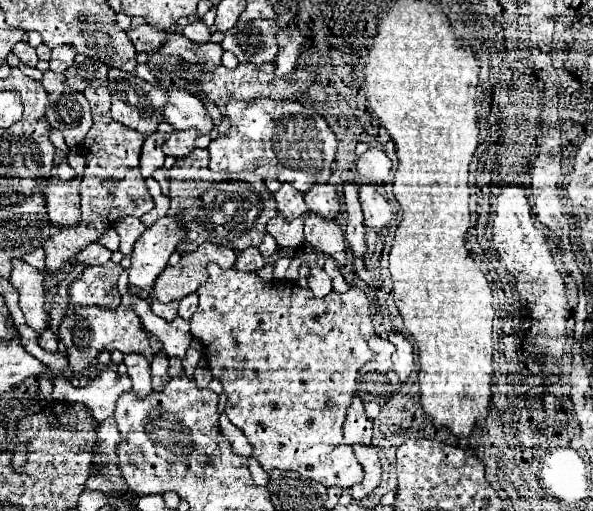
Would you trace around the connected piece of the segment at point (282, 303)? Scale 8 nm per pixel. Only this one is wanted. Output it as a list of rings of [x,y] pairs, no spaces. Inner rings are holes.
[[[208,264],[208,280],[198,288],[198,296],[200,296],[200,304],[198,310],[194,312],[192,320],[190,320],[190,332],[194,338],[198,338],[204,344],[206,350],[206,358],[208,358],[208,366],[214,372],[214,378],[218,378],[224,386],[224,394],[228,396],[226,402],[226,414],[230,418],[230,422],[234,426],[238,426],[244,436],[248,438],[248,442],[254,446],[252,456],[260,462],[260,466],[270,472],[270,470],[294,470],[300,472],[304,478],[316,480],[324,486],[342,486],[342,488],[350,488],[358,482],[364,480],[364,470],[362,464],[358,462],[354,450],[344,442],[342,438],[342,424],[346,420],[346,410],[352,402],[352,396],[356,394],[356,376],[360,372],[360,368],[372,358],[372,352],[368,348],[368,340],[372,336],[376,336],[374,324],[372,324],[372,312],[370,312],[370,304],[374,298],[374,292],[368,288],[366,290],[352,286],[348,292],[338,294],[338,292],[330,292],[324,298],[316,298],[312,296],[312,292],[308,288],[300,288],[296,282],[292,280],[272,280],[272,282],[264,282],[262,278],[258,278],[258,274],[252,272],[240,272],[236,268],[220,268],[216,264]]]

